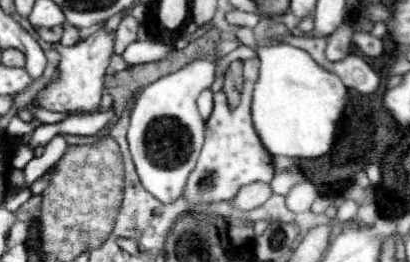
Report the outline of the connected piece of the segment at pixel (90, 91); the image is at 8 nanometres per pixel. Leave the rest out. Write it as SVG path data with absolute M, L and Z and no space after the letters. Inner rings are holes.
M105 24L81 40L75 46L65 48L60 43L53 46L61 54L61 62L57 66L57 80L47 82L47 86L35 96L35 104L47 110L59 110L59 112L71 112L71 110L83 110L83 112L95 112L95 108L101 102L103 96L103 76L109 66L109 60L113 56L113 42L115 42L115 30L109 30Z

